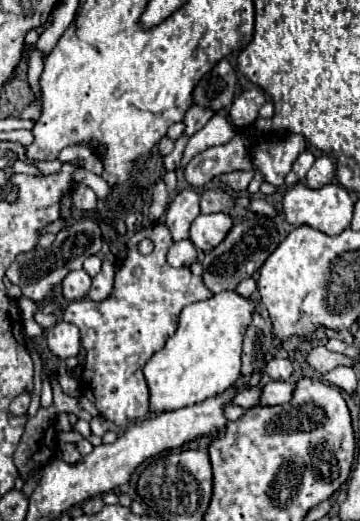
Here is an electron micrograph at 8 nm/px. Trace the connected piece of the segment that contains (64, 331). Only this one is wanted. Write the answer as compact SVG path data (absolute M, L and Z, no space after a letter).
M59 321L55 327L47 329L45 339L47 339L47 345L53 351L53 355L57 355L61 359L75 357L81 347L79 329L67 321Z

